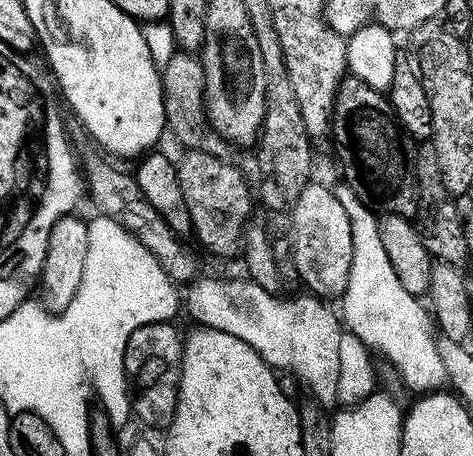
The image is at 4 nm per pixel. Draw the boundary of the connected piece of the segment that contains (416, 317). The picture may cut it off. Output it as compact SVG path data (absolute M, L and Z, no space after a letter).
M338 181L331 186L336 201L343 206L352 225L352 269L340 310L345 328L365 345L377 349L394 363L403 381L416 393L429 393L443 388L448 382L447 370L440 357L436 325L431 312L417 296L404 289L388 259L382 243L381 226L377 214L364 206L349 183Z

